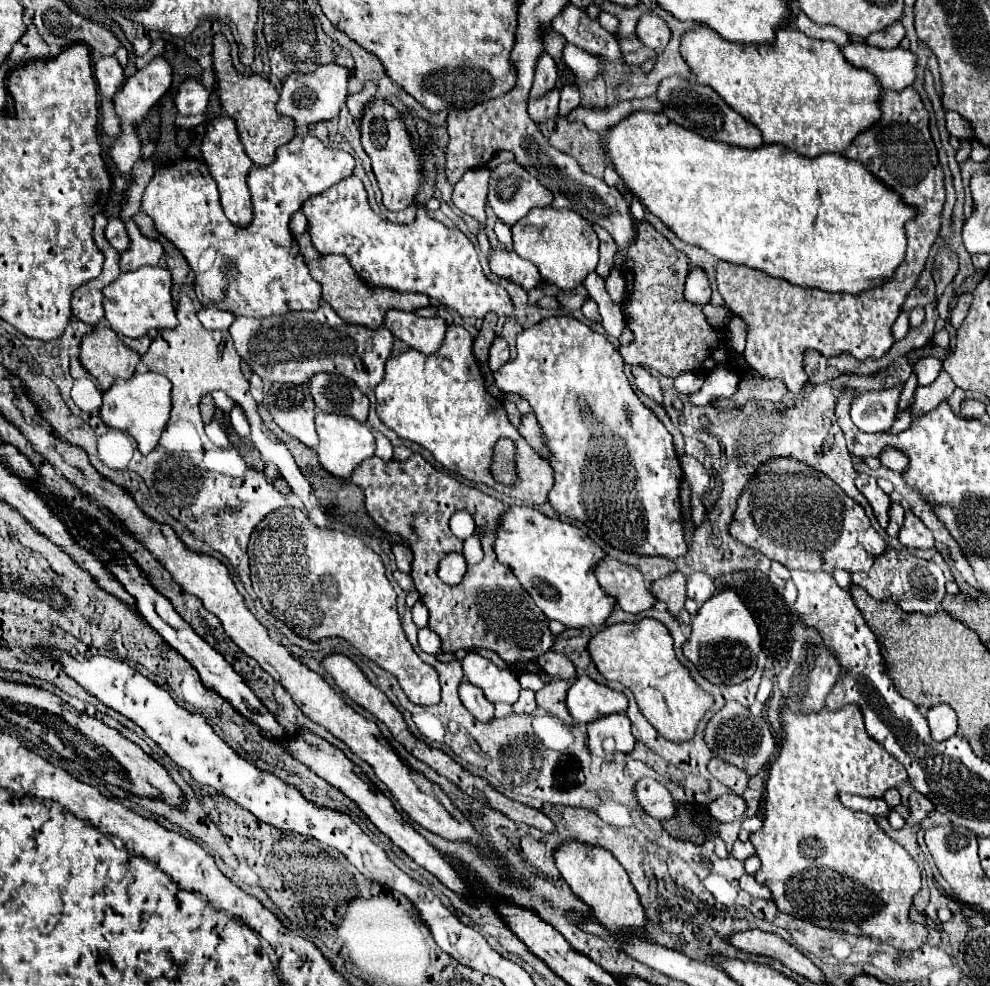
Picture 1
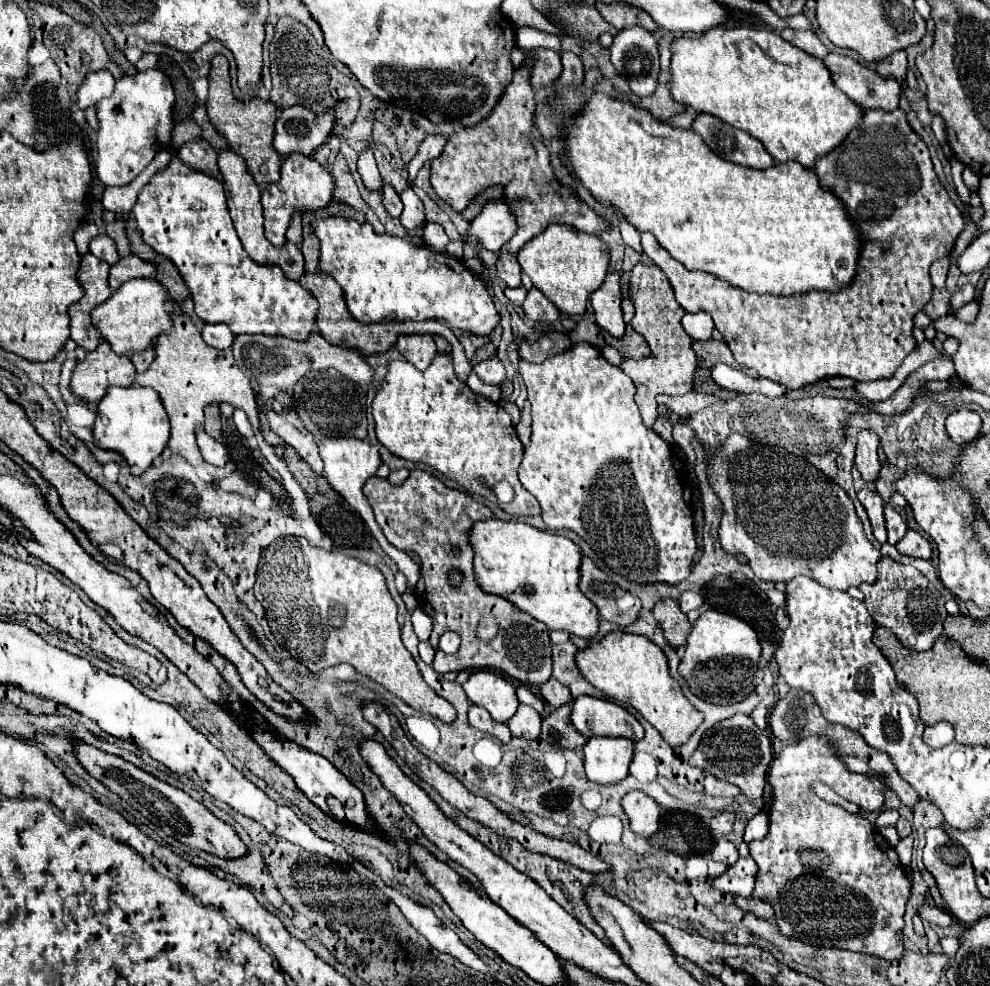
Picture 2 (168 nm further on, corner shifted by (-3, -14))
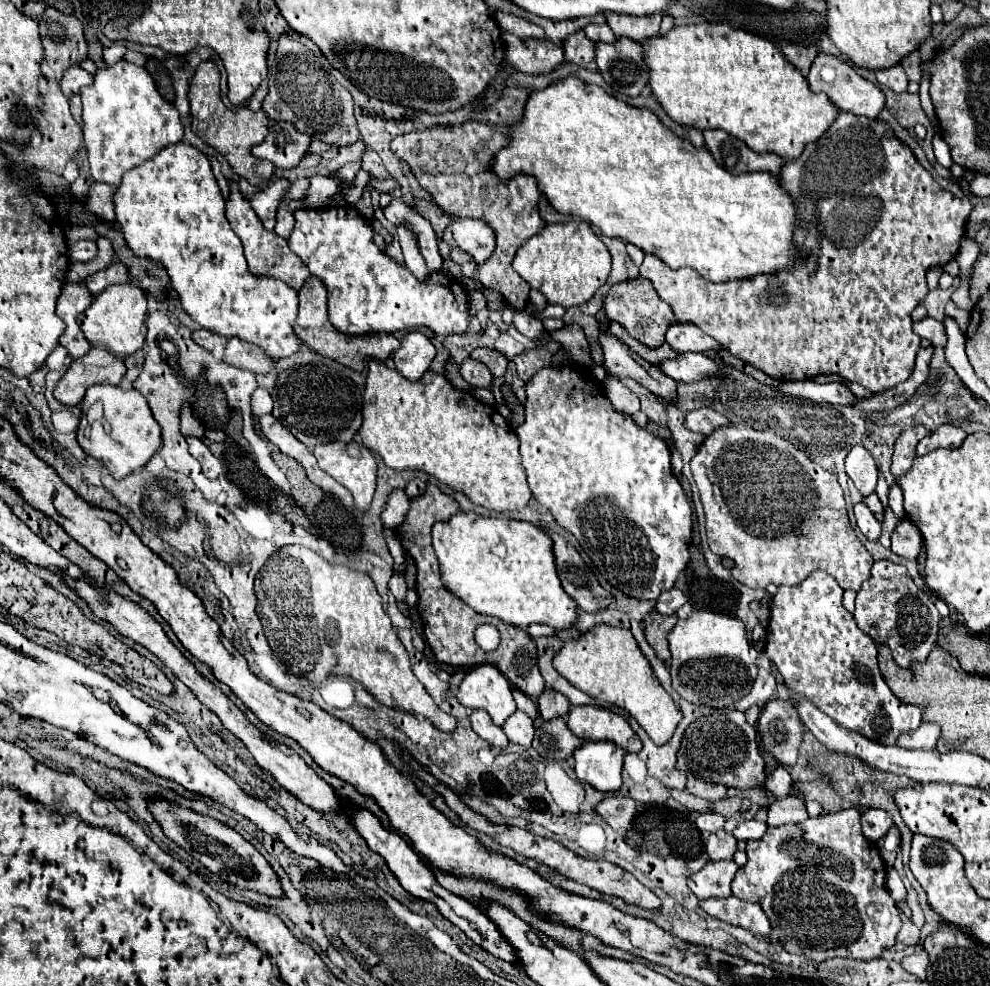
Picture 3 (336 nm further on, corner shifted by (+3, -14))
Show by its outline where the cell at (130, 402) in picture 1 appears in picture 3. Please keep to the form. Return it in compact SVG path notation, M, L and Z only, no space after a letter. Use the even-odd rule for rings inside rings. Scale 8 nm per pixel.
M91 386L85 392L85 398L81 402L81 424L77 430L77 442L83 448L87 456L97 458L105 464L105 468L111 472L113 478L121 480L127 474L135 472L137 468L143 468L151 456L161 448L161 428L155 422L147 400L135 390L123 390L121 386ZM103 402L103 422L99 422L99 414L95 412L95 404Z

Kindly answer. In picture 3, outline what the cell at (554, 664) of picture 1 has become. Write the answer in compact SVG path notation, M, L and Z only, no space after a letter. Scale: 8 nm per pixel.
M551 688L543 690L543 694L537 700L537 710L539 710L539 714L541 714L543 720L567 716L569 708L571 708L569 700L563 694L559 694L559 692L551 690Z

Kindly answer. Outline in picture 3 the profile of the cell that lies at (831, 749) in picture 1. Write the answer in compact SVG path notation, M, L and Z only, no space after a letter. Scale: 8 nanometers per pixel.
M856 808L839 810L837 814L823 814L823 816L815 816L815 818L807 818L801 824L793 824L793 826L769 826L765 836L761 840L749 840L747 842L747 864L741 866L731 882L731 892L733 896L737 896L739 900L747 900L747 902L757 902L763 912L767 914L771 928L773 928L773 936L781 942L781 946L791 952L791 954L801 954L811 958L813 962L823 962L827 958L839 956L839 958L859 958L859 960L873 960L873 958L881 958L881 954L891 948L895 944L895 936L901 928L901 918L899 918L899 910L895 906L895 900L889 896L887 888L885 888L885 864L877 852L877 846L869 840L863 838L861 832L861 812Z

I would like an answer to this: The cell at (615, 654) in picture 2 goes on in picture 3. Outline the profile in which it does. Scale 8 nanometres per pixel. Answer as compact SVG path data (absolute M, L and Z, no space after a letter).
M607 624L595 626L577 640L567 640L555 654L553 668L587 696L623 708L639 722L653 742L667 742L679 724L679 708L663 686L659 686L659 680L655 678L639 646L635 646L635 638L631 638L629 630Z

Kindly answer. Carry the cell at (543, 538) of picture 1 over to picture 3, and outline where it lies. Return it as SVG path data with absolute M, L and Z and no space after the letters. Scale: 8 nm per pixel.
M457 512L449 520L439 520L433 524L433 548L441 564L441 580L443 586L475 608L481 614L497 616L503 622L515 626L529 626L533 622L547 624L553 628L569 628L577 620L577 606L561 588L555 556L551 554L551 540L547 534L531 522L523 522L507 516L479 516L475 512Z

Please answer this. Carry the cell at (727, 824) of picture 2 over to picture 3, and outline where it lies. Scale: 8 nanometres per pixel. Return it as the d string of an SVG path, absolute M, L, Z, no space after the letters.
M705 812L705 814L697 814L697 820L695 820L697 828L703 832L703 835L711 834L711 832L719 832L723 830L723 824L725 824L725 818L717 812Z

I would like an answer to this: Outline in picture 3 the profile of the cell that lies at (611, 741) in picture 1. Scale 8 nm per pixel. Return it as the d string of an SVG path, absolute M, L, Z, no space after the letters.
M585 742L573 752L575 774L599 792L617 792L621 788L623 748L613 742Z

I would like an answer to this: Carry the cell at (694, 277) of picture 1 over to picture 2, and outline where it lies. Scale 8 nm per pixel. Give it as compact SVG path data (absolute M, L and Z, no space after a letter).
M685 312L681 320L685 332L695 340L709 340L713 332L713 318L707 312Z

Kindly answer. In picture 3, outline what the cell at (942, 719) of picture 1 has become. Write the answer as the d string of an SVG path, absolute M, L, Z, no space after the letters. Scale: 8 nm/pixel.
M923 722L915 732L905 732L897 738L897 746L905 750L931 750L939 738L939 726L933 722Z

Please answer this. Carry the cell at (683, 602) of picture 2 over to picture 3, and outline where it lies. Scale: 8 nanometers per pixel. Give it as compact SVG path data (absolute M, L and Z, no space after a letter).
M671 588L671 590L665 590L665 592L661 592L659 594L659 598L657 598L657 604L655 604L655 610L659 612L659 614L675 614L677 612L677 608L679 606L683 606L685 604L685 594L681 592L681 590L677 590L677 588Z

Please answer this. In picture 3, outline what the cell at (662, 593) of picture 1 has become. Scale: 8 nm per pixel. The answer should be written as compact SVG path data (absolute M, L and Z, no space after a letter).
M651 612L645 620L643 620L643 632L645 632L645 640L651 644L651 648L655 650L657 658L667 662L669 660L669 646L667 646L667 634L673 630L673 626L677 624L677 614L673 616L663 616L659 612Z

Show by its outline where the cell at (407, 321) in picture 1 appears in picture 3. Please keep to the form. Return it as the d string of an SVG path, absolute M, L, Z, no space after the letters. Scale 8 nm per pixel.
M423 332L405 334L401 348L393 354L393 362L399 374L407 380L419 380L427 370L431 360L435 358L435 346Z

